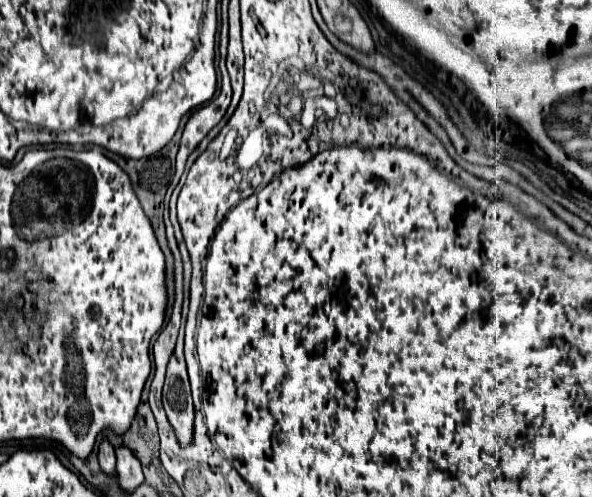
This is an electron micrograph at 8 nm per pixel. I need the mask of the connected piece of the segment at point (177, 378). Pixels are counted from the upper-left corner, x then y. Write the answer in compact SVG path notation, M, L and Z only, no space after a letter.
M181 344L175 348L169 366L167 366L167 380L163 386L163 406L177 434L177 442L181 446L191 446L193 440L193 422L195 422L195 406L191 398L185 356Z

